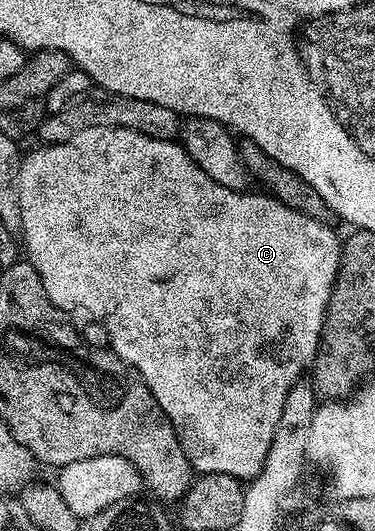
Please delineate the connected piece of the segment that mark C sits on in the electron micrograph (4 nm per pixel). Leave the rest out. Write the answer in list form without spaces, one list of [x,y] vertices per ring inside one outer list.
[[[90,127],[64,143],[39,145],[36,151],[28,155],[26,152],[19,165],[21,240],[27,246],[26,258],[33,269],[37,269],[41,285],[45,285],[45,293],[49,293],[49,301],[68,313],[74,313],[80,307],[103,322],[107,339],[111,342],[108,343],[110,350],[134,369],[145,385],[149,385],[157,405],[161,405],[165,417],[169,417],[177,433],[177,441],[181,441],[181,449],[185,449],[185,457],[189,457],[196,472],[205,475],[229,473],[240,481],[250,481],[261,473],[273,433],[277,433],[277,421],[281,421],[281,409],[285,409],[285,397],[289,397],[289,391],[314,364],[315,354],[321,346],[331,290],[335,288],[339,272],[341,250],[341,239],[324,220],[302,215],[266,193],[251,194],[217,185],[217,181],[208,177],[178,142],[154,139],[145,133],[120,127]]]

